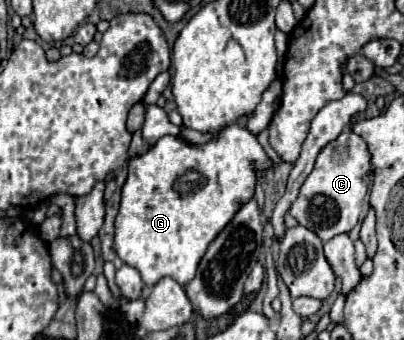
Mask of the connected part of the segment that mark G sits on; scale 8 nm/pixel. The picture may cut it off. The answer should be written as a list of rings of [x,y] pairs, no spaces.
[[[240,123],[228,125],[220,131],[218,141],[208,141],[204,145],[192,145],[182,137],[172,135],[162,137],[144,155],[130,161],[128,179],[122,187],[120,211],[116,215],[114,249],[118,257],[126,265],[138,269],[142,281],[150,287],[162,277],[172,277],[180,285],[186,285],[194,279],[196,267],[212,239],[216,239],[248,199],[254,199],[258,171],[268,171],[272,165],[274,163],[260,147],[258,137]]]

